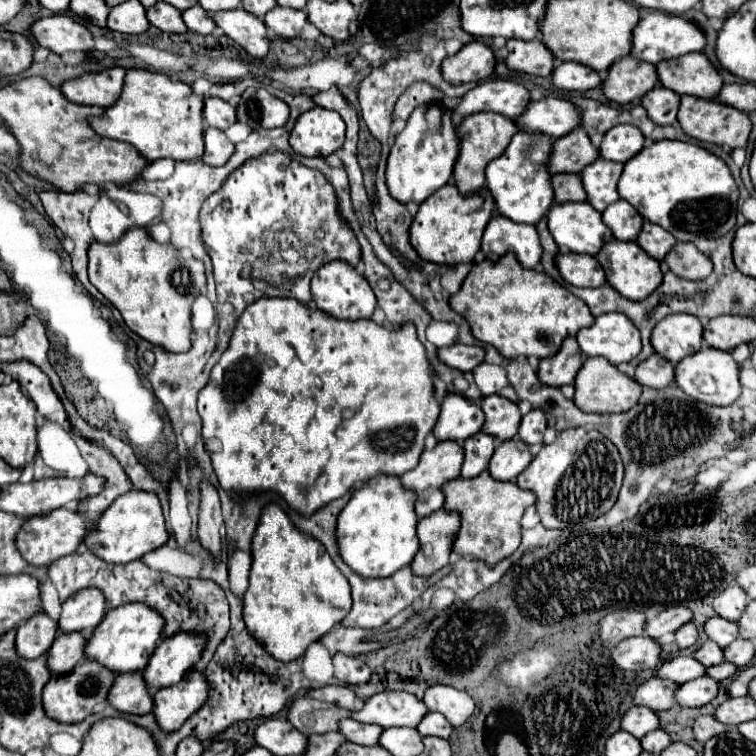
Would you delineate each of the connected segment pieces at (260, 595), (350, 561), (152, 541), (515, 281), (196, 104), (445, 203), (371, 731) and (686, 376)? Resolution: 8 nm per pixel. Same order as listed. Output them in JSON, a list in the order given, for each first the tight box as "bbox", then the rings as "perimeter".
[{"bbox":[244,505,350,663],"perimeter":[[[268,505],[252,539],[250,587],[244,595],[244,621],[250,635],[274,659],[290,663],[302,657],[310,643],[336,627],[348,615],[350,605],[350,585],[326,549],[316,539],[296,531],[278,505]]]},{"bbox":[336,475,418,579],"perimeter":[[[380,475],[364,483],[354,491],[348,505],[338,515],[336,541],[340,557],[346,565],[370,579],[390,577],[400,567],[410,565],[418,551],[416,523],[418,517],[414,513],[414,493],[406,491],[394,475]]]},{"bbox":[84,489,168,563],"perimeter":[[[132,489],[126,495],[120,495],[108,509],[104,509],[98,525],[88,531],[84,545],[100,559],[106,559],[106,563],[128,563],[140,559],[148,551],[162,547],[166,541],[168,531],[164,527],[158,497],[148,491]]]},{"bbox":[450,255,594,359],"perimeter":[[[504,255],[498,263],[488,259],[474,263],[460,291],[450,297],[450,307],[470,323],[472,335],[478,341],[496,347],[506,359],[530,355],[538,359],[552,357],[566,337],[594,323],[582,299],[572,295],[550,275],[520,267],[514,255]]]},{"bbox":[88,69,204,161],"perimeter":[[[126,69],[126,83],[114,107],[106,107],[100,117],[90,117],[88,123],[102,137],[134,145],[148,161],[162,157],[190,161],[204,153],[202,103],[204,97],[194,95],[190,85],[178,79],[148,69]]]},{"bbox":[410,183,494,265],"perimeter":[[[448,183],[430,195],[418,209],[410,225],[410,245],[416,253],[436,265],[458,265],[472,263],[474,255],[480,249],[480,239],[486,223],[494,215],[494,199],[488,189],[472,195],[460,195],[458,189]]]},{"bbox":[340,719,384,745],"perimeter":[[[354,719],[340,721],[340,733],[344,733],[348,741],[358,745],[376,745],[382,731],[384,727],[374,727],[370,723],[354,723]]]},{"bbox":[674,347,740,407],"perimeter":[[[704,347],[698,353],[682,359],[674,369],[674,381],[676,385],[694,401],[726,407],[734,403],[740,395],[740,381],[738,381],[738,363],[732,359],[730,353]]]}]

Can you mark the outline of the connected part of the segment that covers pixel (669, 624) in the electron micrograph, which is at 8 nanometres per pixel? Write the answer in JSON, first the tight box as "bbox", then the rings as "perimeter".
{"bbox":[646,607,694,639],"perimeter":[[[670,607],[666,611],[662,611],[660,615],[648,619],[646,623],[646,635],[652,637],[652,639],[658,639],[666,633],[674,633],[678,631],[678,627],[690,623],[694,619],[692,611],[688,607]]]}

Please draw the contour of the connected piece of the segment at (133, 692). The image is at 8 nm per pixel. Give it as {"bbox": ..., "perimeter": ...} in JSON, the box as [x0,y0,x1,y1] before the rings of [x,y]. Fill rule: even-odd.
{"bbox":[108,673,152,715],"perimeter":[[[142,673],[116,675],[108,693],[108,703],[130,715],[146,715],[152,711],[152,697],[142,679]]]}

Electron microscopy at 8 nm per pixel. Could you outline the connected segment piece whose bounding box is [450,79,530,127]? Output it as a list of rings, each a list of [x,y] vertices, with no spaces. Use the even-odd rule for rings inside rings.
[[[494,79],[480,83],[478,87],[470,89],[464,97],[460,97],[460,103],[454,109],[450,109],[450,115],[454,127],[458,127],[464,117],[480,111],[492,111],[514,119],[526,109],[528,101],[530,95],[522,85],[514,81]]]

